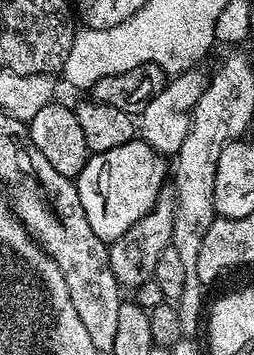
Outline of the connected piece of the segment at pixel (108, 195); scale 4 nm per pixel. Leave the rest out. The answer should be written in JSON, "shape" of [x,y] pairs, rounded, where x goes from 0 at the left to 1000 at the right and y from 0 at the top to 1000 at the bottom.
{"shape":[[[531,386],[433,425],[354,434],[327,482],[295,504],[311,572],[343,603],[358,651],[417,685],[441,685],[524,628],[594,594],[618,555],[657,521],[657,454],[638,434],[606,428],[555,389]]]}

